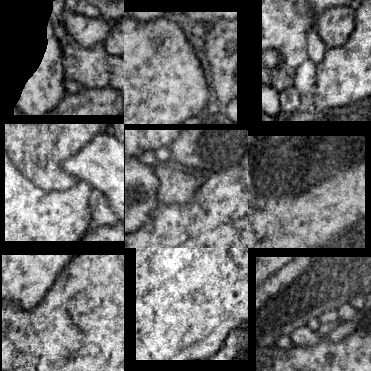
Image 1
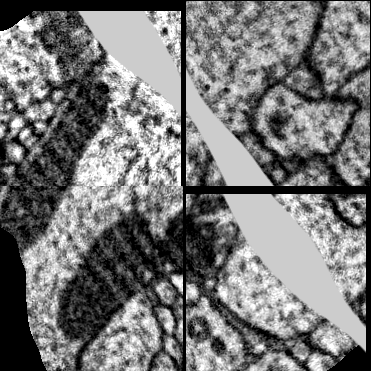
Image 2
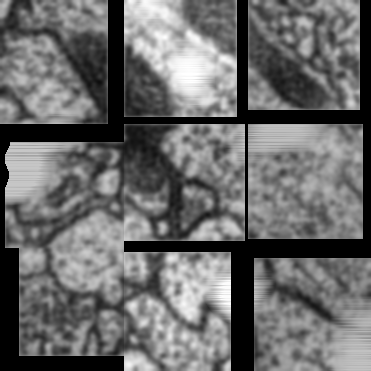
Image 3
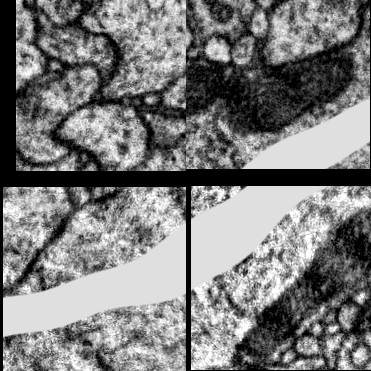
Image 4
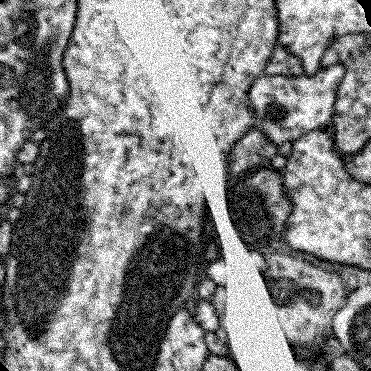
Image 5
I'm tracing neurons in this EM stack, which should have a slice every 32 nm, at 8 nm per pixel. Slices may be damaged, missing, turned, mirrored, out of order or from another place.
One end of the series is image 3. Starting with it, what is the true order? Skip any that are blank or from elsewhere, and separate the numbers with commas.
3, 4, 2, 1, 5

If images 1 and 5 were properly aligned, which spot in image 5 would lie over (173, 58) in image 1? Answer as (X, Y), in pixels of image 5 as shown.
(350, 247)

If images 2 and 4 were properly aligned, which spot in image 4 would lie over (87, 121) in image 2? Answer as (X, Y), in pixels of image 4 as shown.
(275, 316)

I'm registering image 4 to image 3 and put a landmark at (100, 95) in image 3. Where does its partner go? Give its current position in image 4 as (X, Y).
(283, 73)

